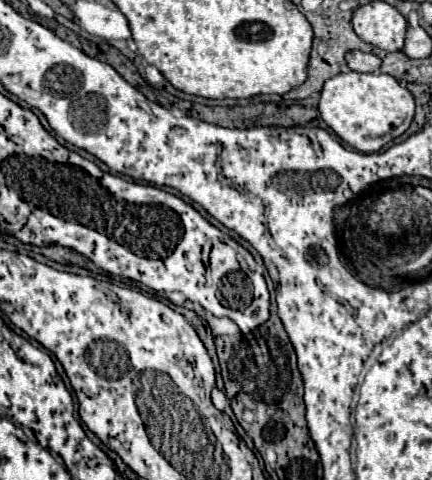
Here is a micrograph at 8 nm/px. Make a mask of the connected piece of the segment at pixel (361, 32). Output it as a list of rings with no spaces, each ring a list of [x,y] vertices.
[[[373,1],[353,13],[353,29],[365,41],[385,51],[401,51],[407,19],[389,3]]]

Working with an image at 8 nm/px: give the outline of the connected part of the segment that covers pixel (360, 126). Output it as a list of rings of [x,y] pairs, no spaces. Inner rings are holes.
[[[339,73],[321,91],[319,111],[323,121],[353,149],[377,153],[389,141],[403,135],[415,117],[415,99],[409,89],[385,73]]]

